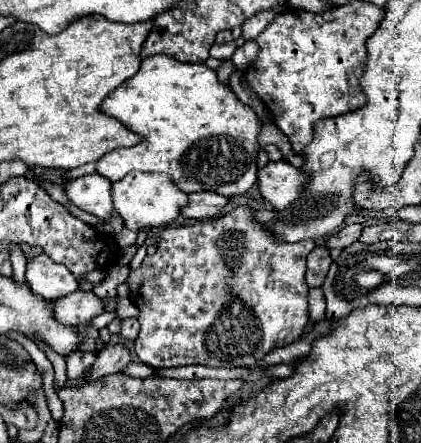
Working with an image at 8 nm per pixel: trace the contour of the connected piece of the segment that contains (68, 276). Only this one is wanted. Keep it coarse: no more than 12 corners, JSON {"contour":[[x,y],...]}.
{"contour":[[45,253],[27,259],[31,291],[59,299],[79,289],[67,267]]}

